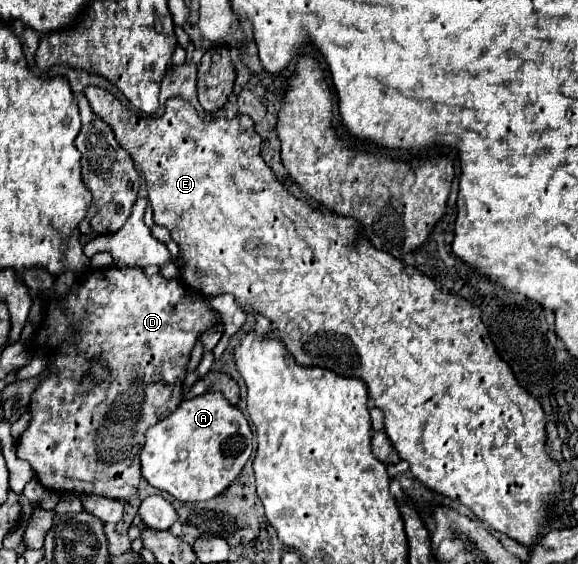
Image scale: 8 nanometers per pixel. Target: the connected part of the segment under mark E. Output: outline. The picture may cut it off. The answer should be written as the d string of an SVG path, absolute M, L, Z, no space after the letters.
M87 86L85 98L93 112L103 118L115 132L115 138L119 140L119 146L125 148L131 158L137 162L139 170L143 172L145 186L147 186L147 198L153 208L153 222L159 226L165 226L171 232L171 238L177 242L179 252L185 258L185 270L183 270L183 282L193 288L195 292L203 296L217 296L223 292L229 292L235 296L239 306L251 306L253 312L263 314L273 324L277 324L277 336L283 340L287 350L295 356L299 364L305 366L321 366L329 368L337 374L347 374L353 378L359 378L367 384L369 398L373 400L373 406L383 412L383 430L387 438L391 440L393 448L401 456L401 460L409 462L411 474L425 484L429 490L443 494L455 502L461 502L467 506L477 518L487 522L493 530L507 534L509 538L517 540L519 544L531 546L535 542L537 532L545 526L547 520L547 506L553 496L561 492L559 488L559 466L555 460L549 458L545 452L545 414L535 396L531 396L527 390L519 386L515 380L511 368L507 362L503 362L489 338L487 328L481 322L481 310L467 302L465 298L457 294L443 294L435 288L431 288L431 278L421 274L417 268L403 264L399 258L377 250L363 232L359 232L359 222L351 220L347 216L335 216L333 212L321 212L313 208L307 202L301 202L293 194L287 192L287 188L275 178L273 170L263 162L261 158L261 138L253 128L253 120L249 116L235 116L231 120L227 118L215 118L205 120L197 114L197 110L185 102L183 98L169 98L167 108L161 116L145 116L135 113L124 106L111 92L99 86Z

